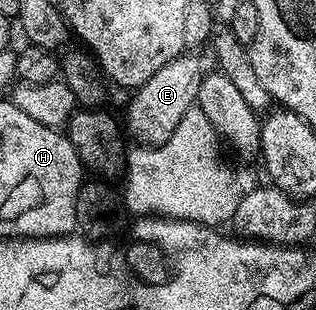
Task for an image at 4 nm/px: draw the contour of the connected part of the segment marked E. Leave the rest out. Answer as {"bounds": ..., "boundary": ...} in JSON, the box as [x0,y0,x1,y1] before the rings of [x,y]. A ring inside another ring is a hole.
{"bounds":[123,46,217,145],"boundary":[[[202,46],[189,48],[171,62],[167,62],[167,66],[155,70],[153,77],[147,78],[147,82],[143,82],[143,86],[139,86],[132,93],[133,98],[125,112],[125,120],[123,116],[128,135],[133,135],[138,145],[159,145],[167,142],[175,132],[177,124],[187,114],[187,110],[196,105],[199,85],[203,83],[203,78],[217,67],[213,48]]]}

